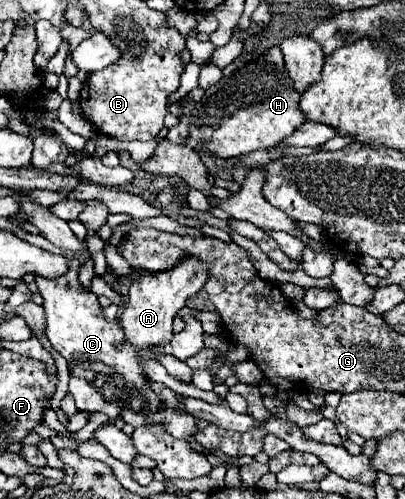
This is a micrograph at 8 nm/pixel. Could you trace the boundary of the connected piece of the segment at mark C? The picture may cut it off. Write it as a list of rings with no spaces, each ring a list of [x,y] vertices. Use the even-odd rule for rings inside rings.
[[[69,260],[69,274],[63,274],[59,278],[35,278],[35,284],[43,296],[43,308],[47,314],[47,338],[51,342],[51,346],[67,360],[69,364],[69,372],[71,372],[71,380],[69,380],[69,394],[75,400],[77,410],[89,410],[89,412],[103,412],[109,418],[115,418],[117,414],[123,414],[123,420],[131,426],[143,426],[143,424],[153,424],[153,422],[163,422],[169,430],[169,434],[173,434],[175,438],[187,438],[189,434],[195,432],[195,418],[189,414],[181,414],[175,412],[171,408],[165,408],[157,394],[149,390],[147,386],[147,378],[143,374],[143,370],[139,368],[139,356],[141,352],[135,350],[133,346],[123,342],[123,334],[121,328],[117,324],[117,320],[113,324],[109,324],[103,316],[103,308],[97,302],[97,296],[89,290],[85,290],[79,284],[79,264],[77,260]],[[117,344],[123,344],[123,350],[117,350]]]

